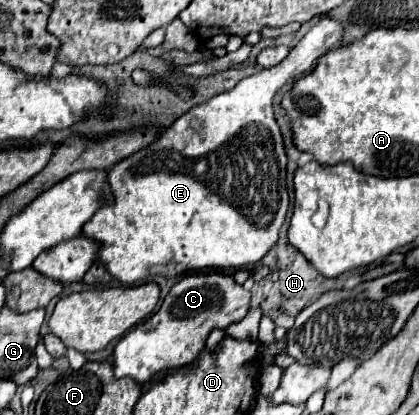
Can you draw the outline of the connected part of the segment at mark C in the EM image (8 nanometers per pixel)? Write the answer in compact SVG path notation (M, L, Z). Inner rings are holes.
M192 273L182 277L170 293L164 297L158 313L128 331L112 353L114 377L130 377L138 385L150 381L158 371L182 367L192 363L212 329L224 329L234 321L240 321L250 309L250 291L224 273Z

